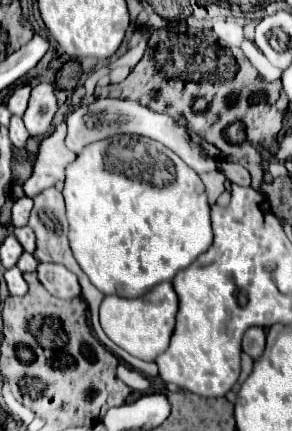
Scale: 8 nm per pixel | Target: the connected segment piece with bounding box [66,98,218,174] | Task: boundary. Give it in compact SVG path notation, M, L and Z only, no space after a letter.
M98 98L90 104L80 104L78 108L74 108L68 118L66 118L66 126L68 126L68 136L66 136L66 146L74 152L80 154L88 144L98 142L98 140L106 140L110 136L116 134L138 134L138 136L146 136L152 140L158 140L160 144L164 144L166 148L170 148L172 152L176 152L188 166L192 166L198 174L210 172L218 168L218 160L210 158L206 154L206 150L196 144L190 134L188 128L182 126L178 120L174 120L172 116L166 114L158 114L142 104L138 104L136 100L120 100L120 98Z

